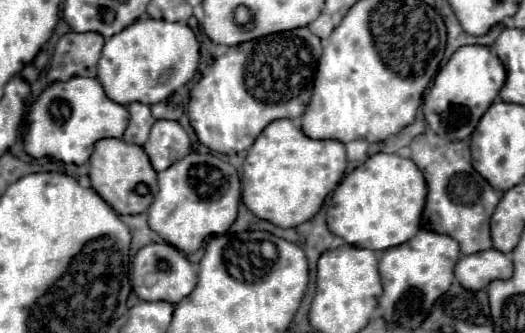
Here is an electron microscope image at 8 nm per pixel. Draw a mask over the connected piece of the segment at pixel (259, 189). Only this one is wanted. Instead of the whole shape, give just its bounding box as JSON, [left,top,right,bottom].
[242,119,346,227]

